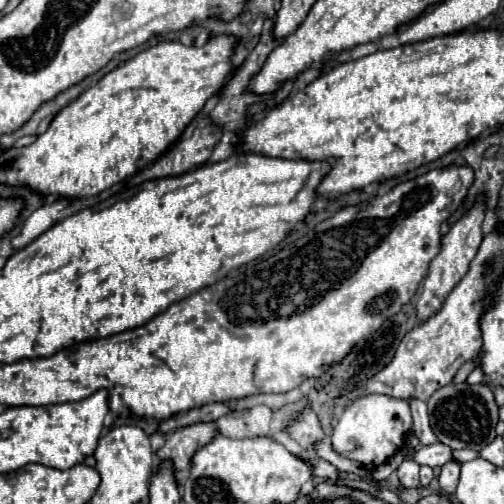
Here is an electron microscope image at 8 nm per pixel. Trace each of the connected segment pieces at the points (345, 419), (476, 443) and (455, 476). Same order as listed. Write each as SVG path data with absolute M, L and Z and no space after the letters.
M364 395L356 399L352 405L348 405L340 415L332 431L332 447L342 457L358 461L368 471L374 471L402 447L410 427L412 427L412 415L410 415L410 405L406 401L388 395Z
M448 383L440 387L428 399L428 413L430 413L432 429L438 435L438 441L450 445L452 449L480 451L496 437L494 429L498 423L498 405L494 403L492 387L488 387L486 383L478 383L478 385Z
M448 463L442 467L442 473L438 477L438 483L440 483L440 489L448 495L454 495L456 493L456 487L458 487L458 479L460 479L460 463Z

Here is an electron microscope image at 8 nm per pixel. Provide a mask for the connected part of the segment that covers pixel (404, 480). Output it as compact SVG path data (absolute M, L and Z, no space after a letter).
M406 459L406 461L398 467L398 479L400 479L400 483L402 483L406 489L418 489L418 487L420 487L418 471L420 471L420 465L418 465L416 461Z

